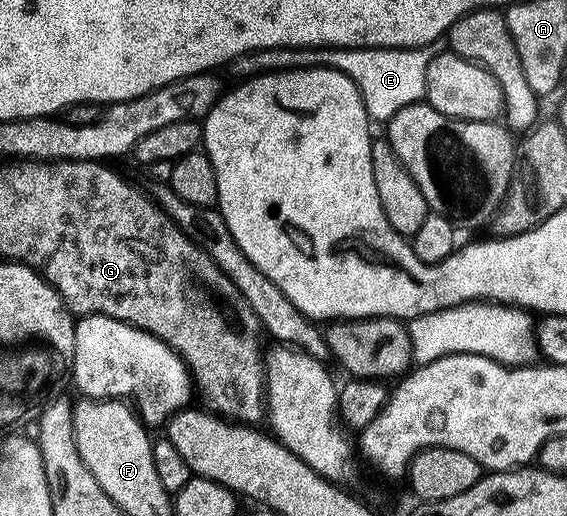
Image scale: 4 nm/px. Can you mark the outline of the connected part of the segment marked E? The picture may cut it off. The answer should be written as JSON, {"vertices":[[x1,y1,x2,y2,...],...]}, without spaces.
{"vertices":[[307,46,305,48,275,48,274,50,253,50,248,54,251,62,249,74,275,74,278,70,316,70,328,68,343,72,359,88,363,96,363,104,367,108,370,119,374,123,388,124,393,117,403,108,415,106,426,101,425,89,427,88,427,72,431,68,435,57,432,49,423,50,334,50,319,46]]}

